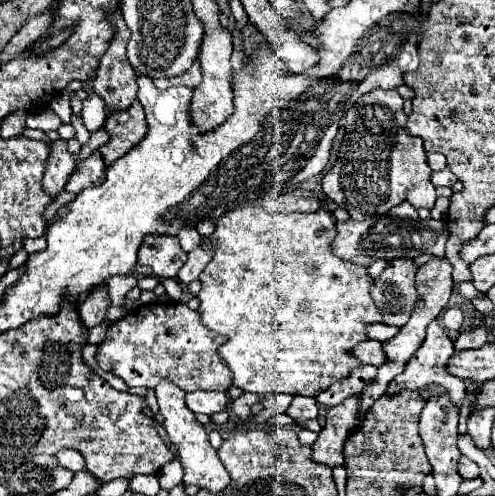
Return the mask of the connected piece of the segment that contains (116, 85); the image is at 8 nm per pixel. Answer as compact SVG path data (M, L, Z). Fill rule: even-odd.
M120 8L116 12L108 12L108 20L114 26L114 38L112 38L108 50L104 52L104 56L100 58L100 66L96 70L96 78L94 78L92 88L104 100L104 104L110 112L122 112L122 110L130 108L130 104L136 100L136 92L138 92L136 72L132 70L132 66L128 64L128 58L126 58L126 46L128 46L128 40L130 40L130 32L128 32L128 26L122 18Z

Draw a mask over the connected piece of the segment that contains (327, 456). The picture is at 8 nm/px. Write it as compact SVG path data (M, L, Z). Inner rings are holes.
M350 396L342 404L328 410L326 426L320 432L318 440L312 444L312 460L330 468L344 464L342 446L348 432L352 432L358 422L358 404L360 398Z

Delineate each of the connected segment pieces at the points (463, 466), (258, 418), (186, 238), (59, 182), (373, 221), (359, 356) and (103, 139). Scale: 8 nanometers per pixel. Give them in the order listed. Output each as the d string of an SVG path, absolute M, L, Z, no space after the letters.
M462 456L460 464L458 464L458 470L460 470L460 476L466 478L466 480L478 478L478 466L470 458L466 458L466 456Z
M282 392L264 396L264 398L262 398L264 410L258 412L256 416L252 416L252 422L254 422L254 424L266 424L272 416L276 416L276 414L280 414L280 412L286 412L288 406L290 406L290 402L292 402L292 396L290 396L290 394L282 394Z
M182 228L180 234L178 234L178 240L180 240L182 250L184 250L184 252L190 252L190 250L194 250L196 246L200 246L202 236L196 232L196 228Z
M64 140L52 142L50 158L44 172L44 192L48 196L56 196L64 190L64 184L68 182L68 176L74 172L74 158L68 152L68 144Z
M404 202L384 216L368 216L362 222L346 220L338 224L332 252L336 252L336 256L352 264L370 266L374 260L392 260L396 256L418 258L422 254L430 254L444 258L446 240L448 240L448 226L442 220L420 220L418 212L408 202Z
M364 340L362 344L358 344L354 348L354 358L362 364L372 364L372 366L380 366L386 360L382 352L382 344L378 340Z
M100 128L98 132L94 132L92 136L90 136L90 142L86 144L86 146L82 146L82 150L80 150L80 158L88 158L94 150L98 150L100 146L104 146L108 142L108 132L104 130L104 128Z

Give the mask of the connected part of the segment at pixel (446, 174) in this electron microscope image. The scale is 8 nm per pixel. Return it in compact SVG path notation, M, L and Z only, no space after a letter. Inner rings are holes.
M444 168L444 170L440 170L440 172L432 172L432 184L438 188L438 186L452 186L458 178L448 170L448 168Z

